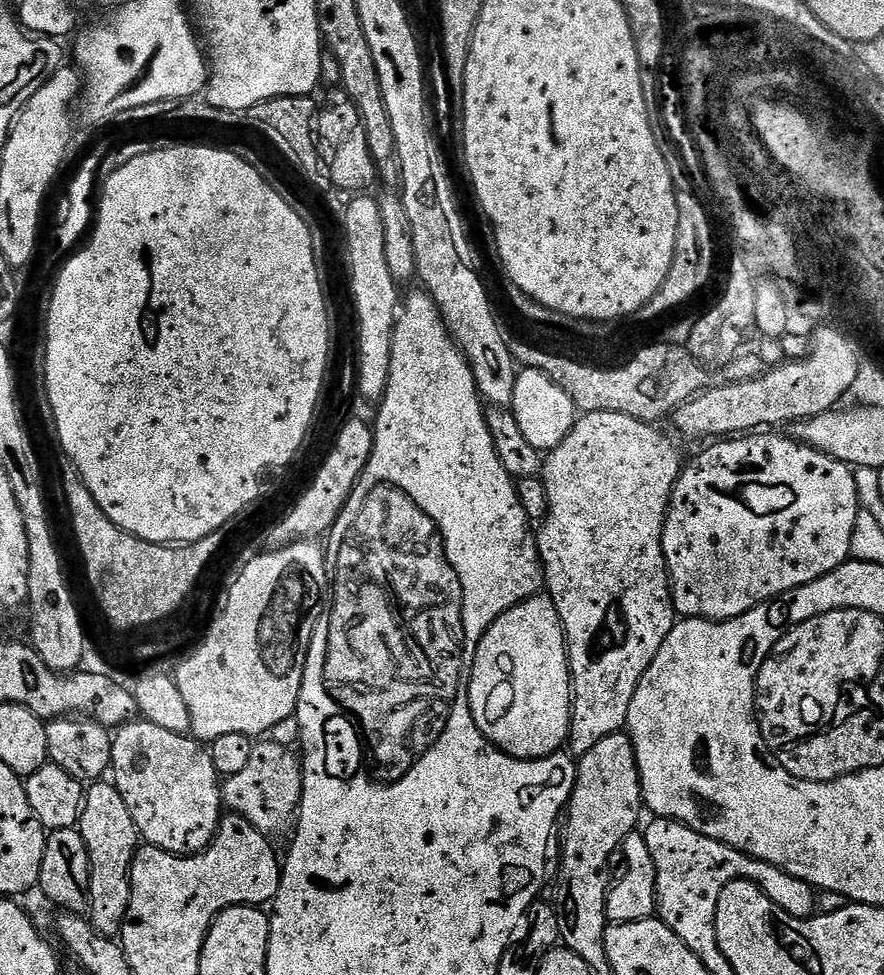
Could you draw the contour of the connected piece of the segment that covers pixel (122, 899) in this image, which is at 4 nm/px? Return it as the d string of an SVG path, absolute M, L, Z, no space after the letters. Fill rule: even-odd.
M96 782L84 793L84 809L80 815L78 831L86 842L88 861L90 862L90 882L88 883L87 919L102 936L119 937L120 928L126 918L126 910L132 893L132 859L136 857L138 833L134 826L134 818L130 818L130 810L126 810L126 802L122 802L122 794L115 783Z

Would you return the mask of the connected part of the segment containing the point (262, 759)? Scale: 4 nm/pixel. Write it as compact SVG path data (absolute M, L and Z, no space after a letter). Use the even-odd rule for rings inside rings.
M262 740L253 745L245 769L225 779L221 797L229 811L243 816L244 820L264 835L274 836L295 817L300 805L303 781L303 765L299 755L292 748L271 740Z

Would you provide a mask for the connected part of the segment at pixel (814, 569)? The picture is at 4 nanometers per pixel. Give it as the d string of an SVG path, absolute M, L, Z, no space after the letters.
M744 434L739 438L724 438L713 448L708 448L692 465L681 471L680 477L672 488L672 501L668 504L668 513L664 516L664 529L660 535L660 545L666 558L668 578L672 581L672 604L681 617L693 620L729 620L738 618L754 606L765 604L767 600L787 597L795 588L806 586L838 566L847 564L851 552L851 539L854 537L855 520L861 507L855 474L849 465L830 458L824 452L792 439L791 435L764 436L768 434Z

